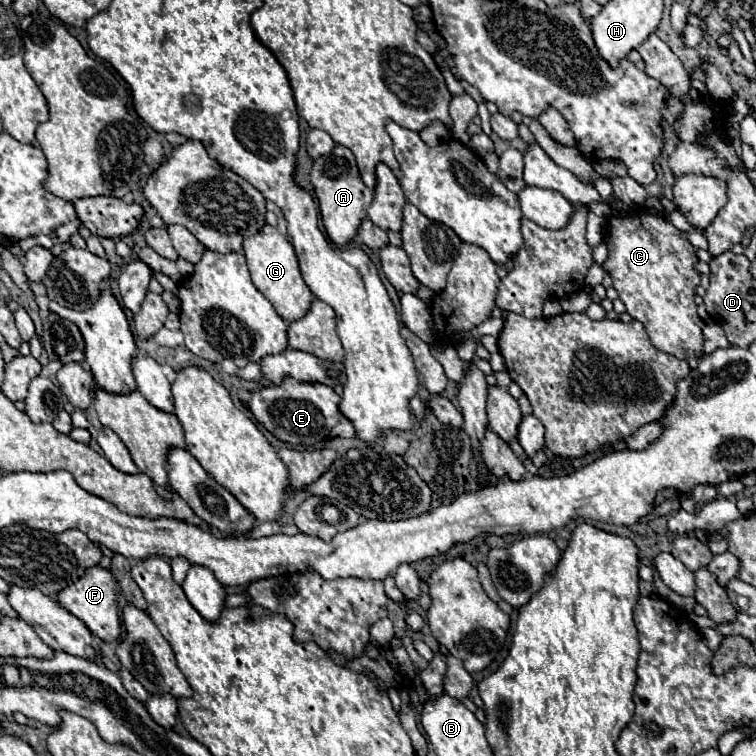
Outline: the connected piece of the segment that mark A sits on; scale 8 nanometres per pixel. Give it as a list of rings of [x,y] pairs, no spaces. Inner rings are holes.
[[[335,146],[329,156],[317,158],[313,162],[313,170],[311,170],[311,184],[315,186],[315,194],[319,198],[321,220],[325,222],[327,236],[337,246],[345,246],[357,234],[357,228],[359,228],[361,220],[365,218],[365,208],[373,200],[373,190],[369,190],[363,184],[353,152],[345,146]]]

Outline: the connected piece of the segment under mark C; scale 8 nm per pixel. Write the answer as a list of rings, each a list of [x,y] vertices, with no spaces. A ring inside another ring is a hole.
[[[633,208],[629,218],[611,216],[607,224],[609,258],[603,268],[611,274],[613,288],[619,300],[625,304],[627,314],[639,320],[651,344],[677,358],[703,354],[703,320],[695,306],[695,288],[699,274],[693,270],[695,248],[683,238],[683,232],[669,224],[661,214],[645,214],[641,208]]]

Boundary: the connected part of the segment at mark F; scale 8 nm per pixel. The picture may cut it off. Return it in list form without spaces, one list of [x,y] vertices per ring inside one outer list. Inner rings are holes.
[[[91,566],[77,582],[73,582],[71,586],[63,588],[61,592],[55,594],[55,600],[69,610],[73,616],[77,616],[93,636],[101,638],[103,642],[113,642],[119,638],[121,634],[121,620],[119,620],[119,612],[117,612],[117,584],[111,576],[109,570],[101,568],[101,566]]]

